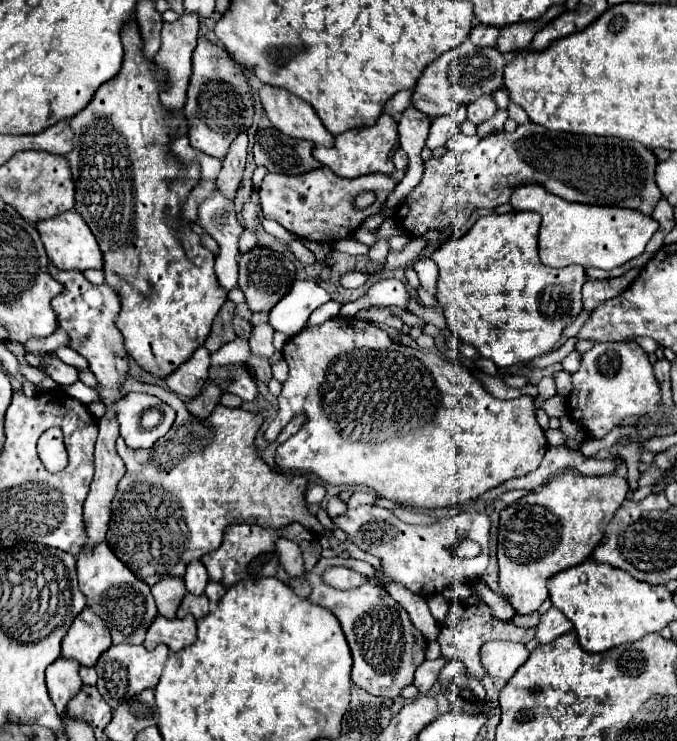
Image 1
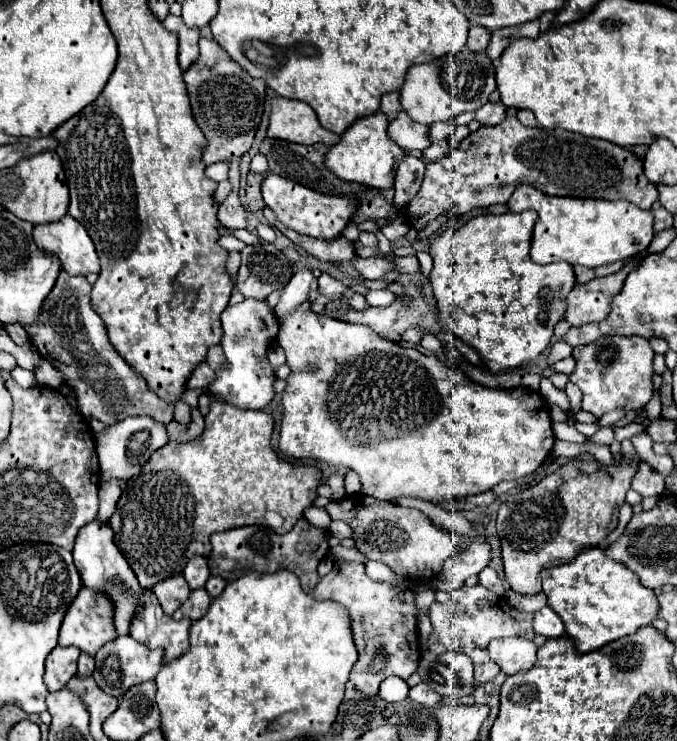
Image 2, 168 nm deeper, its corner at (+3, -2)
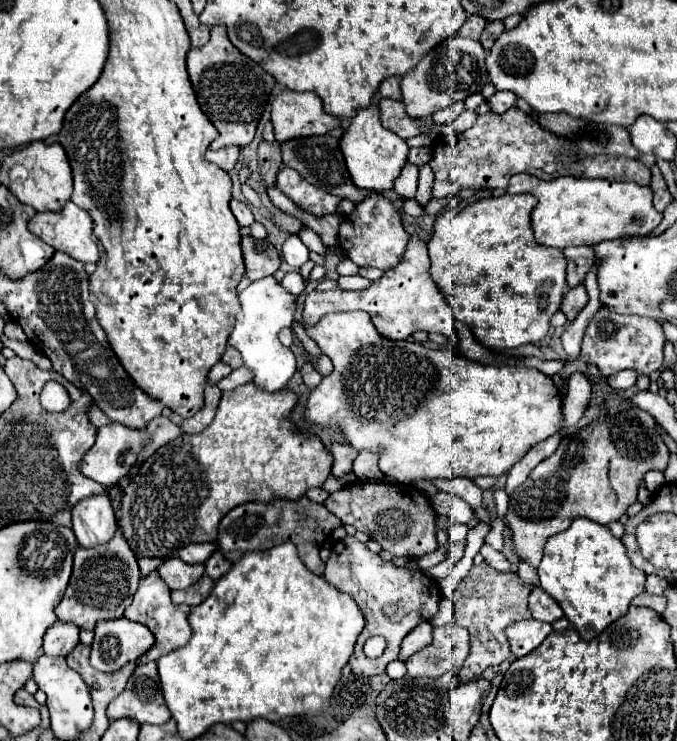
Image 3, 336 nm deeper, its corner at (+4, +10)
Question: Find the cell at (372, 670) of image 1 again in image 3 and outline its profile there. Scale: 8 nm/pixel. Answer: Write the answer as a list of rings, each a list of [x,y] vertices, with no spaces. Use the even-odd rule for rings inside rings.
[[[346,536],[344,540],[334,544],[332,554],[326,562],[324,580],[336,590],[350,594],[366,618],[366,626],[358,636],[354,654],[348,662],[356,676],[384,674],[386,664],[398,660],[404,636],[410,630],[414,630],[420,622],[424,622],[426,616],[434,616],[438,612],[440,596],[438,596],[438,582],[434,578],[428,578],[422,572],[410,572],[406,568],[396,568],[390,562],[384,562],[378,554],[370,552],[354,536]],[[374,634],[382,634],[388,640],[388,648],[380,658],[368,660],[362,652],[362,646]]]

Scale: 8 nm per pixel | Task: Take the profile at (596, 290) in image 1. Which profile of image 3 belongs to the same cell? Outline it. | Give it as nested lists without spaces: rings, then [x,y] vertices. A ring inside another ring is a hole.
[[[580,284],[566,292],[566,296],[562,300],[562,312],[566,314],[568,320],[574,320],[586,304],[588,304],[588,294],[586,294],[586,288]]]

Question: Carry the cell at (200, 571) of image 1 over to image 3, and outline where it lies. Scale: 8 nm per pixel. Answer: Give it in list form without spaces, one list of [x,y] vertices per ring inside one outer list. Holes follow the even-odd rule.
[[[206,542],[206,544],[188,544],[184,548],[180,548],[180,558],[186,564],[204,564],[208,560],[208,556],[212,556],[212,552],[216,550],[214,542]]]

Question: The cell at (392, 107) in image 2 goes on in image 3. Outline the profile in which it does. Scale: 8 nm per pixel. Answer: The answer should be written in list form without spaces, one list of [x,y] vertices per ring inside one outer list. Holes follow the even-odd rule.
[[[398,76],[386,78],[386,80],[380,84],[380,96],[382,96],[382,98],[400,100],[400,98],[402,98],[402,94],[400,94],[400,78],[398,78]]]

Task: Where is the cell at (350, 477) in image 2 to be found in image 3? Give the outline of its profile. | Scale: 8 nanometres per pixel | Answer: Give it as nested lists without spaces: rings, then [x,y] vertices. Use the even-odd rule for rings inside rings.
[[[360,452],[352,464],[352,472],[360,478],[360,480],[370,480],[370,482],[382,482],[384,474],[378,472],[378,456],[372,452]]]

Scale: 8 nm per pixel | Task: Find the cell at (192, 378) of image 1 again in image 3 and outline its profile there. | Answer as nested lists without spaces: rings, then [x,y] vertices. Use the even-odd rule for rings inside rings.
[[[218,362],[218,364],[214,364],[214,366],[210,368],[210,372],[208,372],[208,380],[210,380],[212,384],[216,384],[220,378],[228,376],[230,372],[232,372],[232,368],[230,368],[228,364],[224,364],[224,362]]]

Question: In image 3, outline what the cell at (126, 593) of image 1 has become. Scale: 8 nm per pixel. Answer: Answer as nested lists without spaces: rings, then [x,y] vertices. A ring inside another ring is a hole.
[[[108,494],[90,496],[72,508],[72,530],[82,548],[108,544],[116,532],[114,508]]]

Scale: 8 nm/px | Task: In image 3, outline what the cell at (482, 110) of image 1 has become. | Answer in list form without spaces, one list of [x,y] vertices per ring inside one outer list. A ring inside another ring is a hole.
[[[496,92],[496,94],[494,94],[492,98],[488,98],[486,102],[488,102],[488,106],[490,106],[490,110],[492,110],[494,114],[502,114],[502,112],[506,112],[508,108],[514,106],[516,96],[514,96],[512,92]]]

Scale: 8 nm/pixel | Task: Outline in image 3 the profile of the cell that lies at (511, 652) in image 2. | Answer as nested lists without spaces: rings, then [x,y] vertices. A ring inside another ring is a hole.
[[[522,620],[516,624],[510,624],[504,634],[506,640],[510,644],[510,652],[516,658],[522,658],[526,654],[530,654],[534,648],[538,648],[538,644],[552,632],[552,626],[548,622],[540,622],[540,620]]]

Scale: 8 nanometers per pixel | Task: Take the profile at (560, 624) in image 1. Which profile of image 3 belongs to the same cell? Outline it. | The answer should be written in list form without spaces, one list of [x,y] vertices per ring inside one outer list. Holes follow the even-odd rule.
[[[534,588],[528,602],[530,602],[528,606],[530,606],[532,618],[536,618],[536,620],[556,622],[556,620],[560,620],[564,616],[562,608],[556,604],[556,600],[552,596],[548,596],[542,588]]]

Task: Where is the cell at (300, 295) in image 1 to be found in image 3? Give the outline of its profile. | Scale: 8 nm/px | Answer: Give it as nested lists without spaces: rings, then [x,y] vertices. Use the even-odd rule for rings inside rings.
[[[290,236],[282,246],[284,260],[294,268],[300,268],[302,264],[306,264],[310,260],[308,254],[310,254],[310,250],[302,244],[302,240],[298,236]]]

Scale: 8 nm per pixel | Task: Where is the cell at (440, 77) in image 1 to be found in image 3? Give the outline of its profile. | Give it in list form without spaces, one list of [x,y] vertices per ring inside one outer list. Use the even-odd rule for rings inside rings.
[[[454,36],[444,46],[432,48],[426,56],[422,56],[416,68],[402,76],[402,102],[412,118],[430,118],[434,112],[480,92],[486,82],[486,50],[482,44],[478,40]]]

